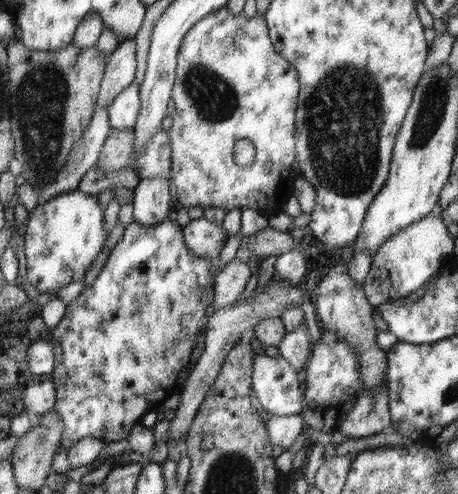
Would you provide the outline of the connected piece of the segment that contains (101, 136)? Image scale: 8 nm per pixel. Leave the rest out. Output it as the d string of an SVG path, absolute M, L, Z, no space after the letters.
M102 106L95 110L86 133L82 139L79 139L75 149L71 151L71 155L66 161L67 165L60 169L54 183L39 193L37 205L48 202L58 194L76 190L86 172L97 165L102 146L111 131L112 126L110 126L107 107Z

